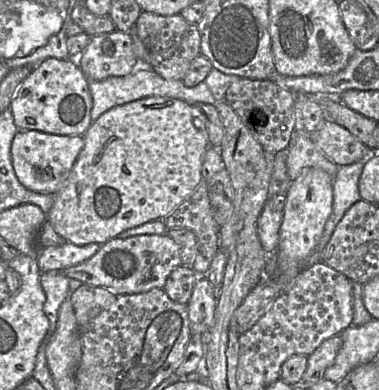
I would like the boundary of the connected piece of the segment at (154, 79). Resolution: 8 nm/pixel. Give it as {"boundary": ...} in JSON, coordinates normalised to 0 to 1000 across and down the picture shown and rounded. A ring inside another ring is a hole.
{"boundary":[[[364,169],[354,182],[330,195],[293,195],[259,208],[235,205],[235,231],[243,246],[243,310],[253,308],[266,292],[296,274],[393,246],[478,254],[504,269],[536,264],[557,267],[570,274],[575,264],[538,208],[512,223],[493,223],[480,205],[435,203],[385,169]]]}

